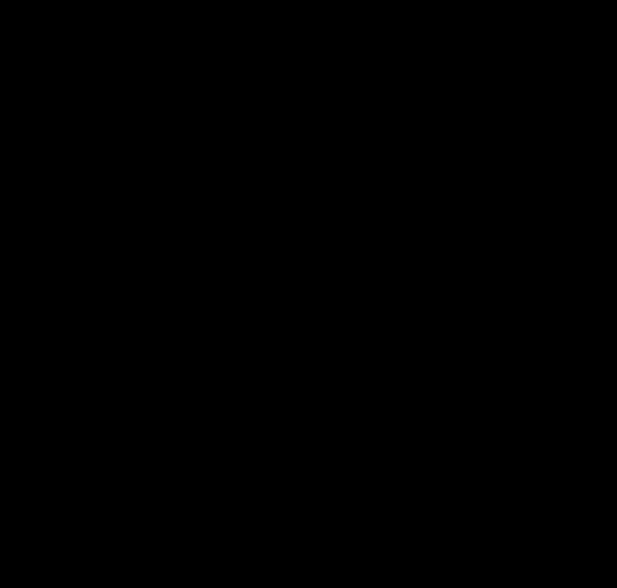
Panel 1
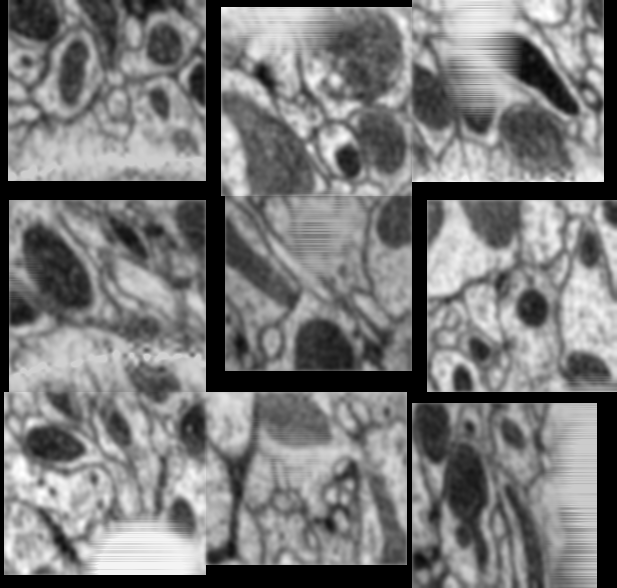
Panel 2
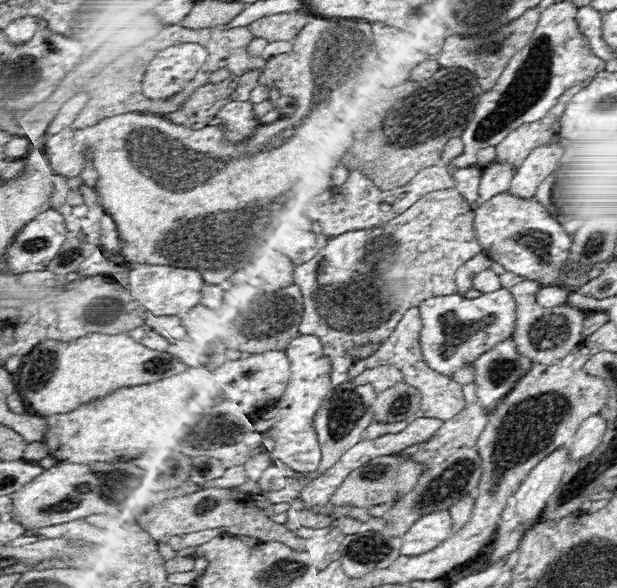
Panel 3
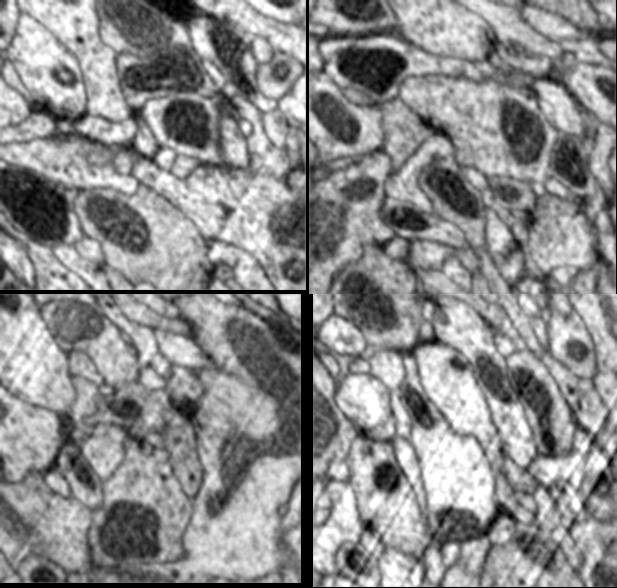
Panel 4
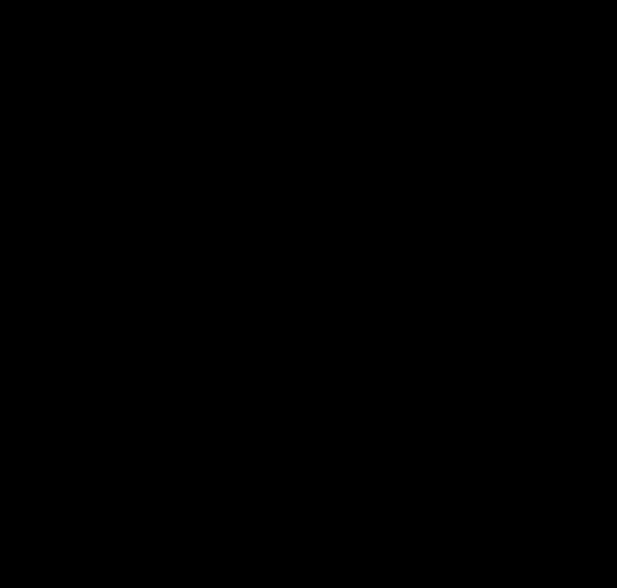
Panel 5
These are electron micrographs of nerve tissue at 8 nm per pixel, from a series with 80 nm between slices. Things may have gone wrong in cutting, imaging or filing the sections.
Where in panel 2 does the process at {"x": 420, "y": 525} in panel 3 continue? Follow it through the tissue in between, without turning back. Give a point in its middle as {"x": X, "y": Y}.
{"x": 193, "y": 378}

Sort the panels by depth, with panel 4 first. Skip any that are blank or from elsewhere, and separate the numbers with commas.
4, 2, 3

